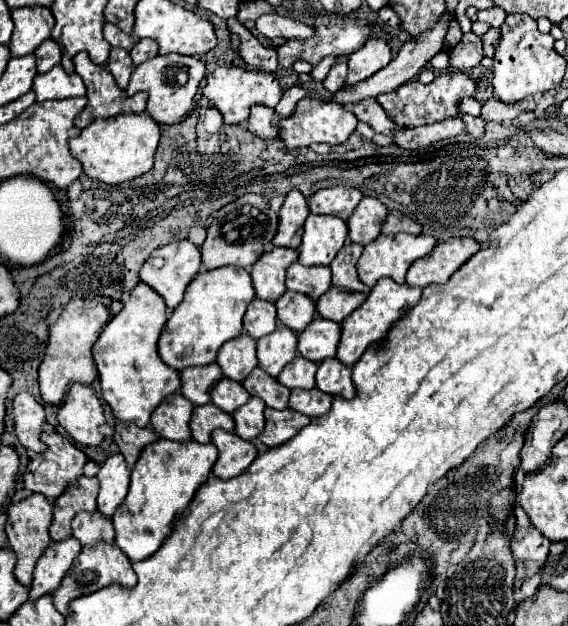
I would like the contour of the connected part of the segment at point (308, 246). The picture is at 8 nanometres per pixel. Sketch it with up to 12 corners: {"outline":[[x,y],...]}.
{"outline":[[309,215],[301,265],[329,265],[349,235],[331,215]]}

